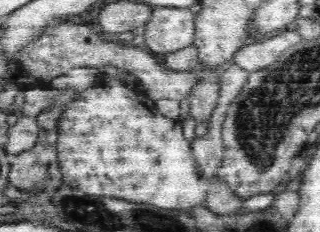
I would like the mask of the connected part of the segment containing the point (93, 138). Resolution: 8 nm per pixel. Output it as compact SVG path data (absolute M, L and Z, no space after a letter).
M109 78L105 85L85 87L77 92L77 99L66 104L57 119L57 156L63 183L91 195L143 201L187 213L191 208L203 205L209 179L198 167L180 121L163 116L146 93L127 89L125 82L117 81L117 78Z

